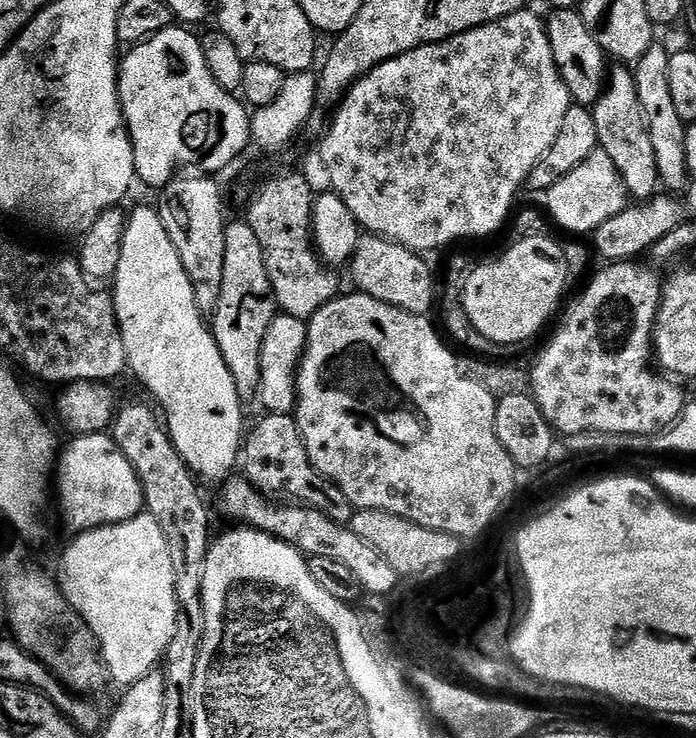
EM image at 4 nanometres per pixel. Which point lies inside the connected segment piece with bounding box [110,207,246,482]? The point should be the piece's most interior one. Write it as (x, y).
(169, 345)

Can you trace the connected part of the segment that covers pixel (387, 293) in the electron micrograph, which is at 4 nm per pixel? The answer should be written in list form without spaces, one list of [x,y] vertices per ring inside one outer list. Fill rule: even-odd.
[[[364,234],[361,235],[356,252],[350,261],[352,280],[359,291],[378,302],[389,304],[415,316],[427,317],[432,303],[435,300],[437,303],[438,292],[436,296],[436,288],[432,285],[432,272],[424,260],[427,259],[421,253],[412,252],[398,242],[387,240],[384,236]]]

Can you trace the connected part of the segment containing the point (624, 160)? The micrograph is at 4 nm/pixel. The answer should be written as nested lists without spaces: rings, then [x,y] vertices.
[[[616,66],[606,76],[604,91],[591,105],[594,126],[598,126],[599,151],[610,154],[610,162],[618,170],[633,201],[643,202],[657,195],[661,187],[658,162],[654,162],[654,142],[650,142],[650,130],[638,102],[635,75],[627,67]]]

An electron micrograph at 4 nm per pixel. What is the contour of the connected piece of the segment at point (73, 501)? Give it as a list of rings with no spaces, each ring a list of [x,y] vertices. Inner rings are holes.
[[[85,432],[71,439],[65,448],[63,445],[54,469],[54,496],[57,501],[60,499],[60,516],[72,534],[107,524],[121,524],[145,511],[138,474],[111,435]]]

